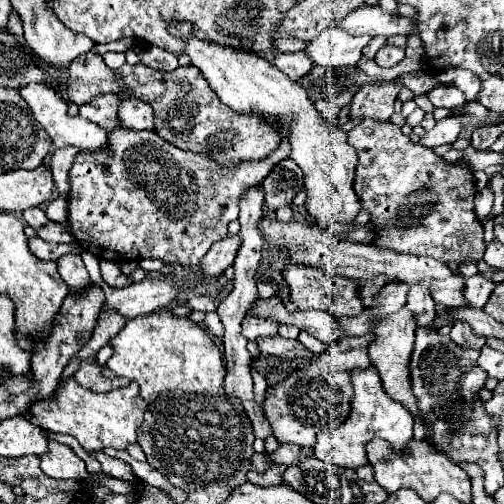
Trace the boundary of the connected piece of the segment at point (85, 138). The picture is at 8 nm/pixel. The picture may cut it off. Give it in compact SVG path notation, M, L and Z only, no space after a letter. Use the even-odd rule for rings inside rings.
M26 83L24 87L18 87L18 93L28 103L34 117L42 123L42 127L46 129L46 133L50 135L50 139L54 141L56 147L74 145L74 147L78 147L78 151L96 151L96 149L106 145L108 133L102 127L98 127L96 123L90 123L90 121L82 119L80 115L70 117L68 115L68 105L60 97L60 93L56 93L50 85L46 85L46 83Z

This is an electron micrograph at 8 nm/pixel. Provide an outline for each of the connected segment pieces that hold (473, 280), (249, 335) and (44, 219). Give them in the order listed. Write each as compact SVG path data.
M474 275L470 279L466 279L464 283L464 299L466 299L466 307L472 309L482 309L490 297L490 291L494 291L494 281L484 279L480 275Z
M248 315L242 321L242 335L248 341L256 341L260 337L274 337L276 331L278 331L278 323L270 319L258 319L254 315Z
M30 207L30 209L26 209L26 211L24 211L24 221L26 221L26 225L30 225L30 227L34 227L34 229L40 229L40 227L44 227L46 223L50 223L48 215L46 215L44 209L40 209L40 207Z

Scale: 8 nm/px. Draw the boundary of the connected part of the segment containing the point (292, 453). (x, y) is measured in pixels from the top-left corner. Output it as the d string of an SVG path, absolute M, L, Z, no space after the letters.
M280 445L280 447L274 451L274 455L270 455L270 457L272 457L274 463L292 465L292 463L298 461L298 455L300 455L298 451L300 451L298 445Z

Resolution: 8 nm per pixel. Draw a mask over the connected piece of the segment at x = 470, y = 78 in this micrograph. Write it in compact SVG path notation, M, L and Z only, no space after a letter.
M452 67L452 69L442 69L438 73L438 79L440 79L440 83L448 83L448 85L458 87L466 95L468 101L476 101L478 91L480 91L480 79L474 73L470 73L466 69Z

